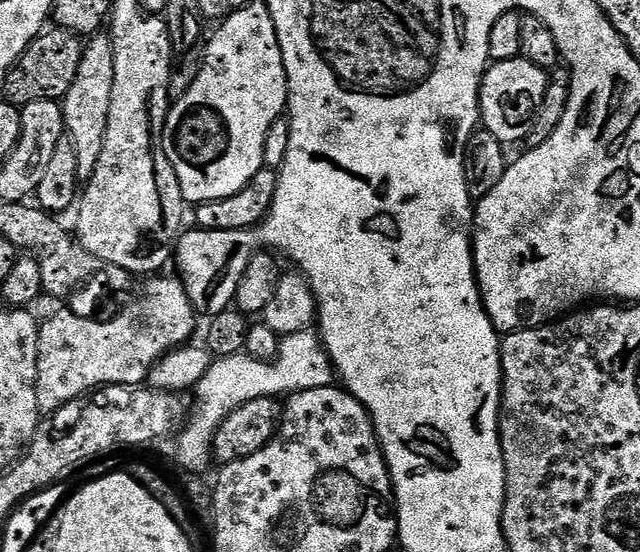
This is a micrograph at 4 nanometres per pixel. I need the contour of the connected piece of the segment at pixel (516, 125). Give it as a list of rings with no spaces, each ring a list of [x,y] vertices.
[[[520,56],[487,65],[486,73],[482,76],[482,86],[478,90],[481,125],[504,144],[521,143],[530,134],[534,114],[544,100],[547,85],[547,71],[536,68],[536,64]]]

